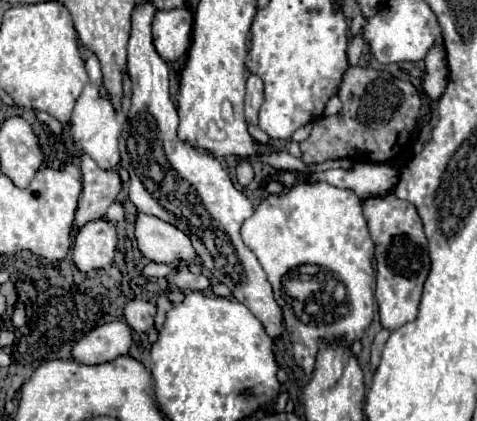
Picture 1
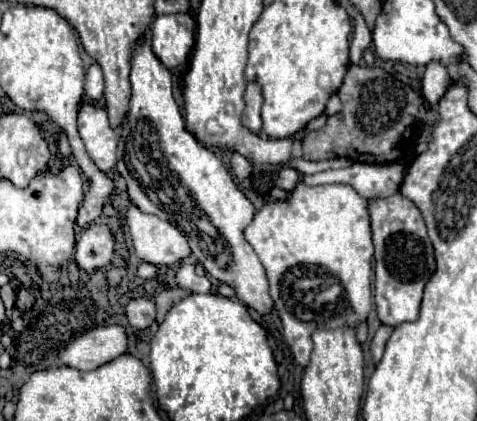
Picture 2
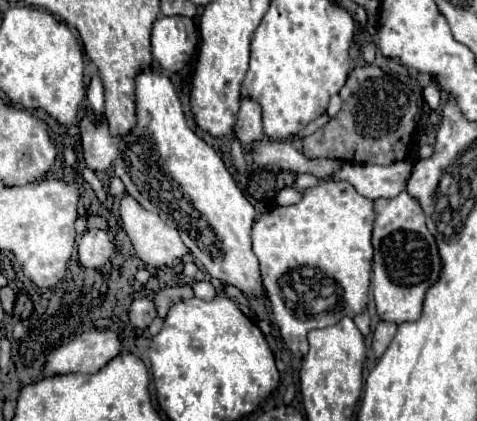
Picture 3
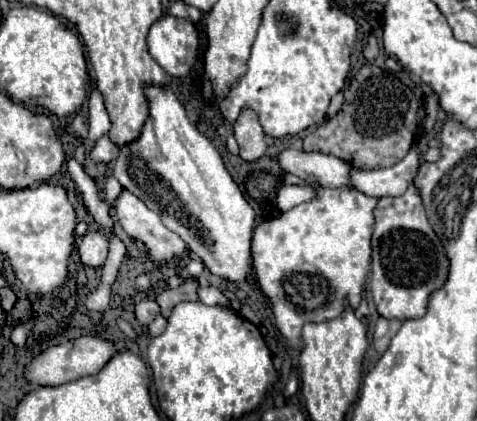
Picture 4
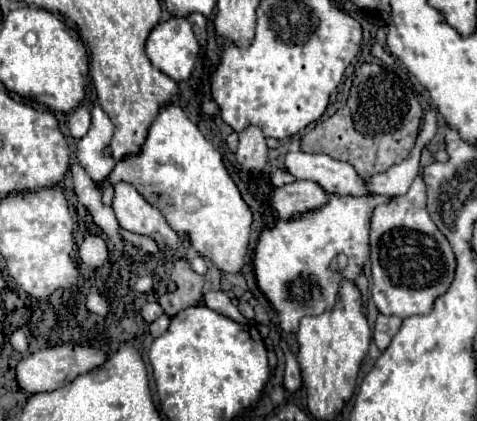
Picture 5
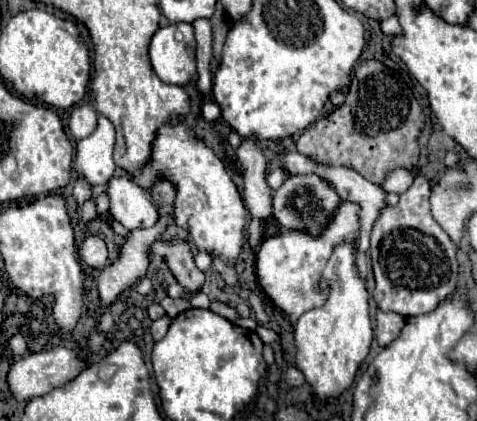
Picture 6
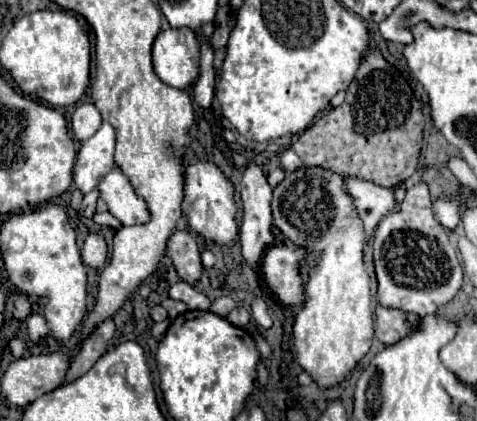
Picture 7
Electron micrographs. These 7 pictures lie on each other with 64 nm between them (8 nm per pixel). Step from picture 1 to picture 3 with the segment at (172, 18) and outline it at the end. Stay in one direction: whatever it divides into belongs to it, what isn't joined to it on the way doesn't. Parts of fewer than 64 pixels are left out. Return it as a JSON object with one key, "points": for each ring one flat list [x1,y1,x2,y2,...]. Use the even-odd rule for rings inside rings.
{"points":[[158,16,152,26,152,58,164,72,180,72,196,54,198,28,192,18]]}

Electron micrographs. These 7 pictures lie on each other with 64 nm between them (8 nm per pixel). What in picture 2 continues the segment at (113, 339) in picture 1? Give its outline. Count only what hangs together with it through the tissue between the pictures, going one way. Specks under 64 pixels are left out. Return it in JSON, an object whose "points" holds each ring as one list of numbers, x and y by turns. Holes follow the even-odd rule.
{"points":[[122,326,94,328,74,338,64,350,58,352,60,364,88,372,124,354,128,348,126,332]]}

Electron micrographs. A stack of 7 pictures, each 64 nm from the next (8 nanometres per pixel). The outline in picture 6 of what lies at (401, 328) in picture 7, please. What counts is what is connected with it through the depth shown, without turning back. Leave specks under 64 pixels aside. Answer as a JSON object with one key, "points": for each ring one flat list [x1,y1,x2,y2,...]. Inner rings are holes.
{"points":[[378,310,376,316,376,328,374,328,374,336,378,340,380,346,388,346,394,338,398,338,398,334,402,332,406,324,406,318,396,314,396,312,384,312]]}

